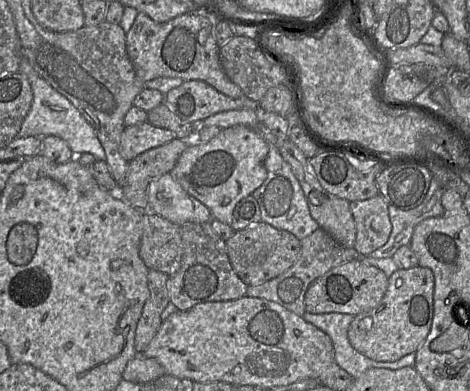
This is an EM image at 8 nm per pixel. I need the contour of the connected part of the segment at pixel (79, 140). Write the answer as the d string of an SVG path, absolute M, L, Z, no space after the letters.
M38 74L27 77L33 92L31 108L21 124L17 137L48 135L63 139L75 154L90 153L96 160L106 160L106 154L95 130L85 120L78 109L62 94L50 86Z

